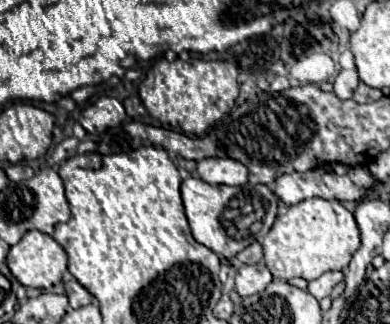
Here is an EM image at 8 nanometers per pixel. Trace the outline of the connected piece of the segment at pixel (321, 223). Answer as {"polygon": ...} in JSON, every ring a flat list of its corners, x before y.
{"polygon":[[312,197,304,199,298,205,288,207,284,215,276,217,270,233,264,237,264,263,276,279,302,277,306,281,318,279,326,271,342,271,348,267,352,255,358,251,360,233,354,221,354,215,336,203,336,209,330,201]]}

